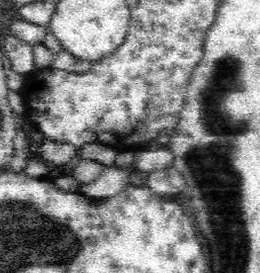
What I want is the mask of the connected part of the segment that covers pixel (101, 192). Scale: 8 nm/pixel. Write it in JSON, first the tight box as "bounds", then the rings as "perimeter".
{"bounds":[78,160,138,199],"perimeter":[[[133,160],[130,166],[104,166],[97,179],[83,185],[78,191],[92,199],[106,199],[113,195],[121,194],[132,187],[133,175],[138,171],[137,163]]]}

